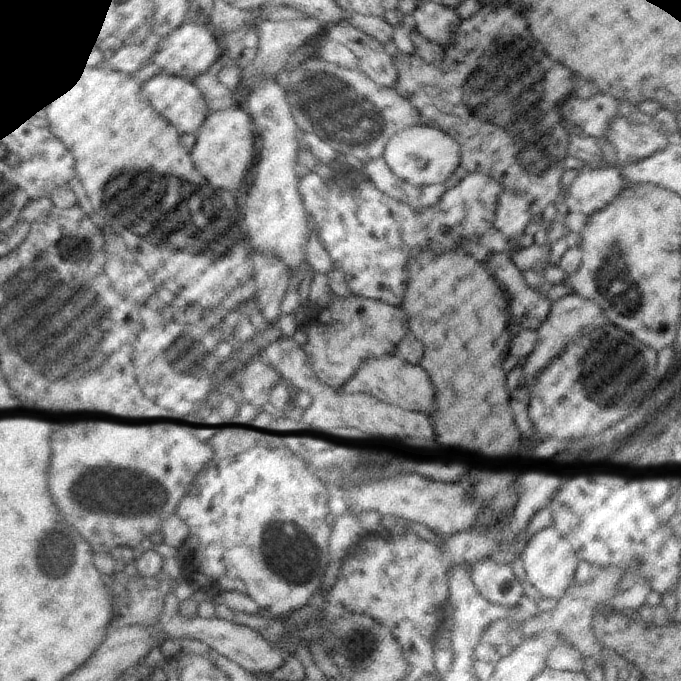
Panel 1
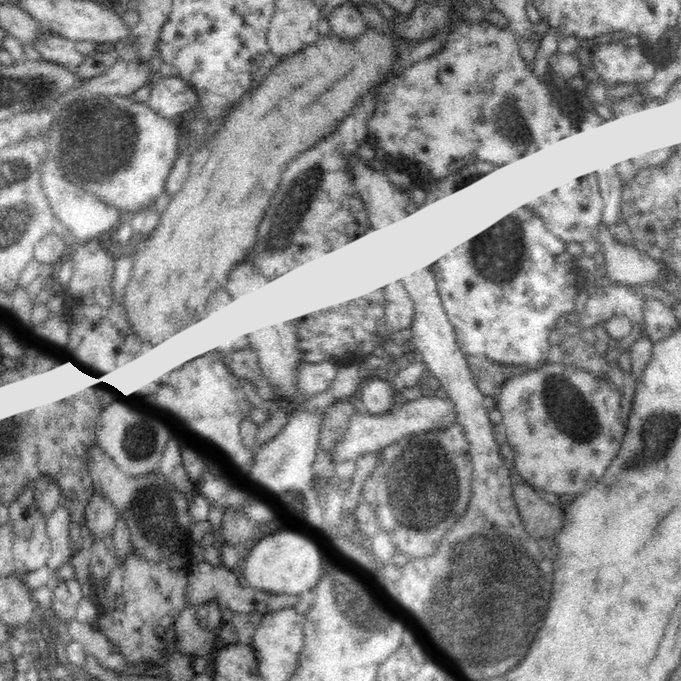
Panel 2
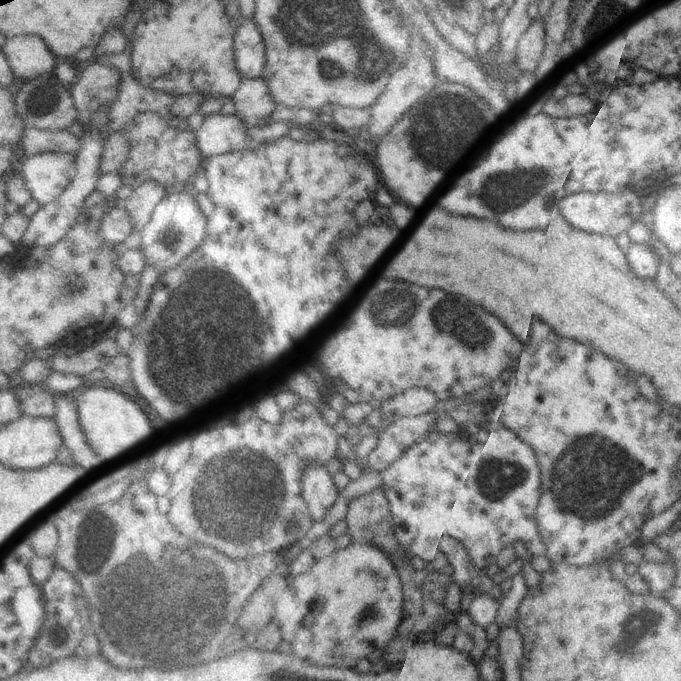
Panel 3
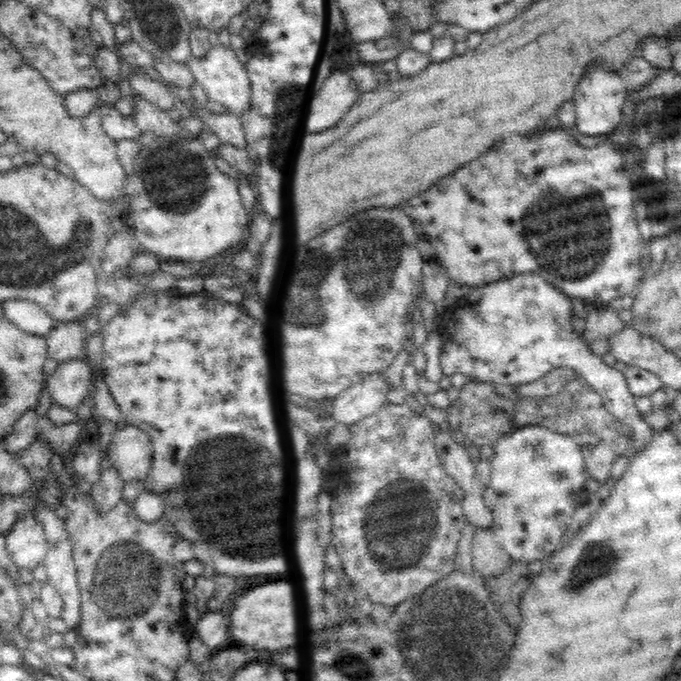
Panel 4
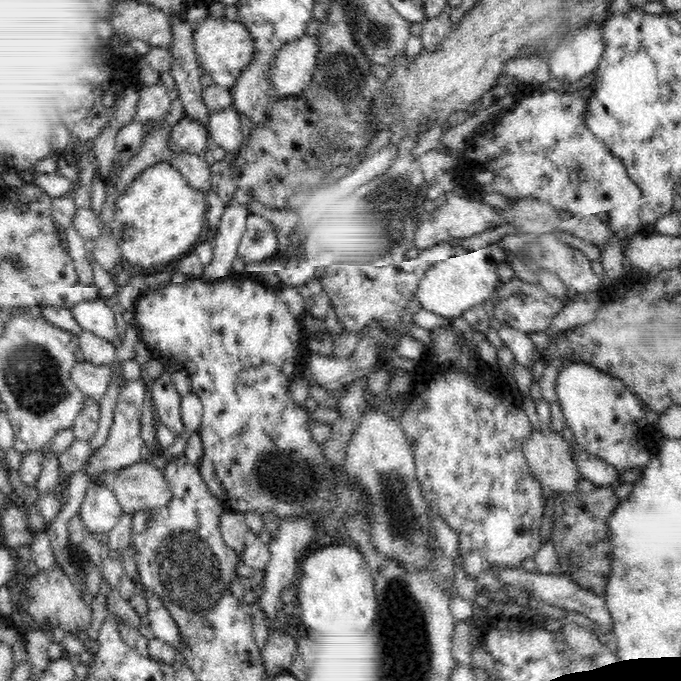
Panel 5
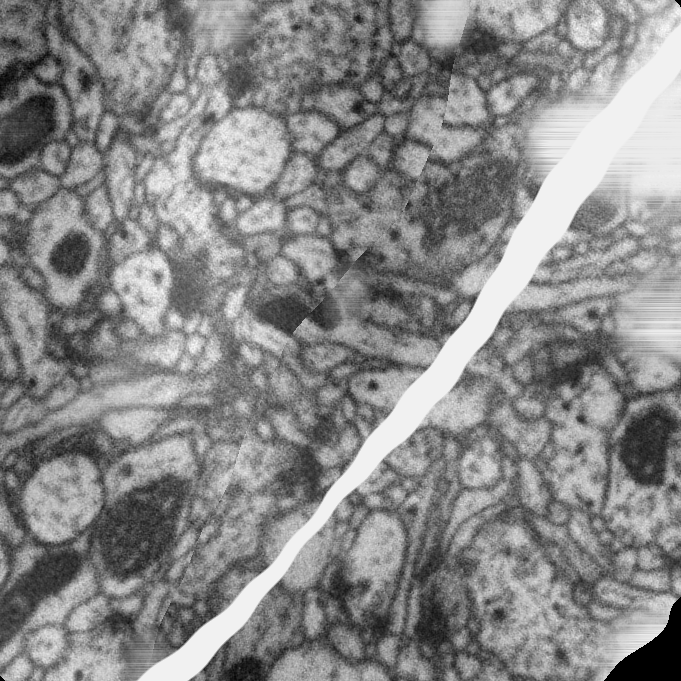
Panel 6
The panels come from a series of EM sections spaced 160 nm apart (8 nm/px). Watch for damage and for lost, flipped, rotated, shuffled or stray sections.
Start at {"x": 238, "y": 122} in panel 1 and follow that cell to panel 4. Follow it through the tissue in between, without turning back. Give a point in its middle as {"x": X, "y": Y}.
{"x": 282, "y": 615}

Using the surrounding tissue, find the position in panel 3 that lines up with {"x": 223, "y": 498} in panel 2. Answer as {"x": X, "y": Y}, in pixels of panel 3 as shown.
{"x": 150, "y": 342}

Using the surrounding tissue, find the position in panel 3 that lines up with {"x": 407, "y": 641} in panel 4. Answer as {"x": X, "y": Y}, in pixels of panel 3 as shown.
{"x": 142, "y": 569}

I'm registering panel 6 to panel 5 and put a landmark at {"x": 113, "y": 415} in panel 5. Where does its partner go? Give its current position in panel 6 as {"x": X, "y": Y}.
{"x": 54, "y": 211}

